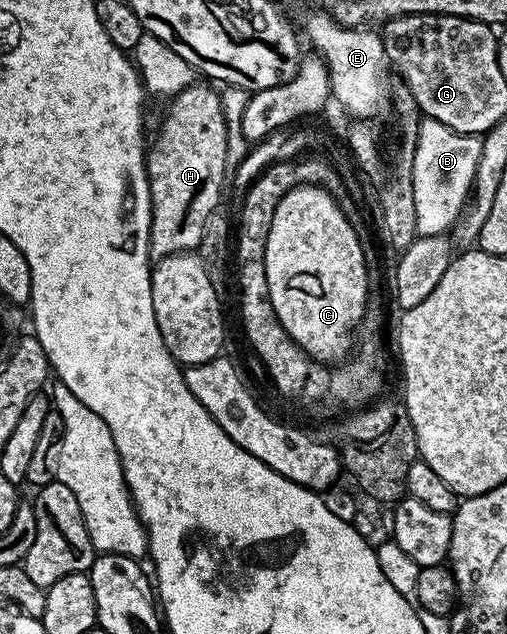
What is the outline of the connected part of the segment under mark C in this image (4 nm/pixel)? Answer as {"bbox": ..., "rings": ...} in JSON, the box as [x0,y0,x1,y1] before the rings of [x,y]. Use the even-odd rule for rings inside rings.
{"bbox":[261,184,367,363],"rings":[[[300,184],[291,187],[286,196],[279,199],[277,212],[273,212],[273,228],[269,228],[269,240],[265,244],[265,252],[261,261],[265,268],[265,276],[269,280],[269,300],[273,304],[273,312],[277,312],[277,320],[281,320],[281,328],[285,328],[285,332],[289,332],[292,340],[304,350],[308,358],[314,360],[316,363],[339,361],[339,363],[342,363],[352,353],[353,335],[363,321],[363,312],[366,310],[367,276],[365,256],[362,255],[362,246],[358,242],[356,232],[350,226],[349,220],[343,214],[339,203],[336,201],[334,193],[330,189],[318,184]]]}

